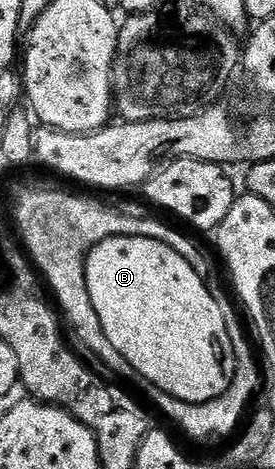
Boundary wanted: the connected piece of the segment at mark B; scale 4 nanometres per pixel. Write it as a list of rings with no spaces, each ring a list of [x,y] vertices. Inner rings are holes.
[[[113,237],[101,241],[88,253],[85,274],[89,297],[93,301],[93,309],[97,309],[97,317],[101,317],[101,329],[105,329],[105,337],[109,337],[113,349],[117,349],[117,353],[121,353],[121,357],[125,357],[125,361],[134,369],[140,380],[143,378],[145,382],[152,383],[150,386],[154,390],[169,393],[169,397],[177,397],[181,401],[196,405],[213,403],[227,392],[233,374],[233,352],[229,329],[225,325],[225,317],[221,314],[221,305],[217,305],[217,301],[213,301],[213,297],[209,293],[207,280],[202,279],[195,272],[193,265],[189,265],[189,261],[185,261],[185,257],[181,257],[181,253],[173,253],[173,249],[169,249],[169,245],[165,245],[161,241],[153,241],[149,237]]]

